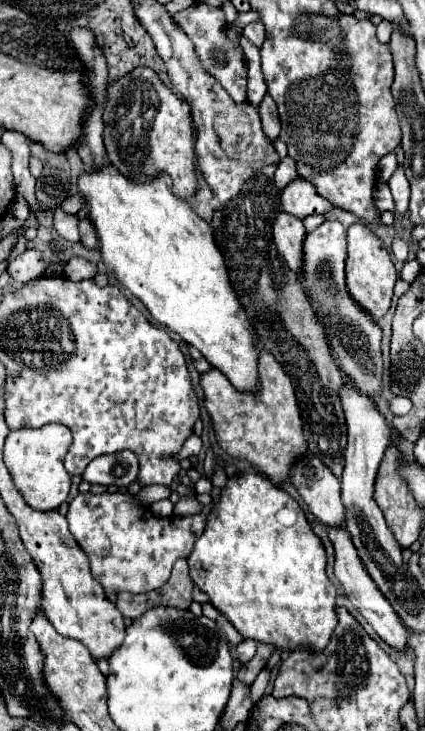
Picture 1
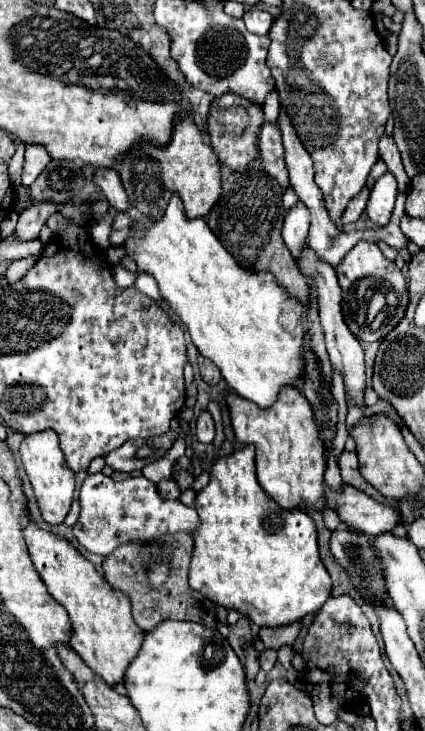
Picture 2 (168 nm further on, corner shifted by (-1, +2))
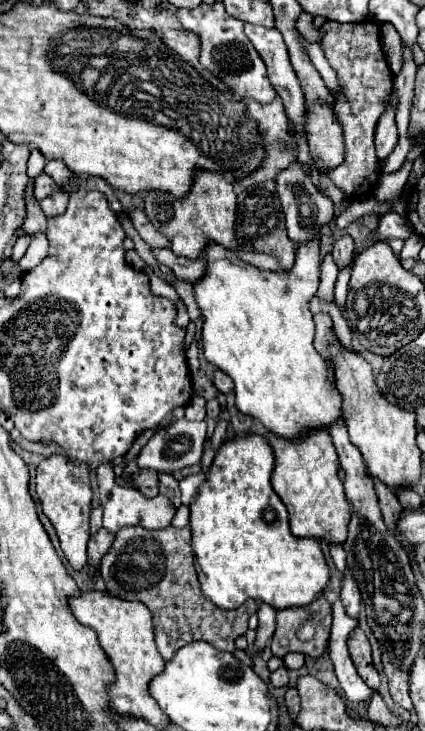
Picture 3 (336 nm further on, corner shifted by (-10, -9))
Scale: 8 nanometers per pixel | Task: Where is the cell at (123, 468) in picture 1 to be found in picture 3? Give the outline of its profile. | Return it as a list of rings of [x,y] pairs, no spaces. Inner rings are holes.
[[[176,420],[164,432],[158,432],[138,454],[138,468],[174,474],[200,462],[206,440],[206,422]]]

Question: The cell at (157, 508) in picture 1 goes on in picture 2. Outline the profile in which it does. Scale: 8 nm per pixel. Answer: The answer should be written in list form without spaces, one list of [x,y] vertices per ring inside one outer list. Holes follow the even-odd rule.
[[[161,481],[159,485],[159,493],[165,497],[165,499],[179,499],[179,487],[175,481]]]

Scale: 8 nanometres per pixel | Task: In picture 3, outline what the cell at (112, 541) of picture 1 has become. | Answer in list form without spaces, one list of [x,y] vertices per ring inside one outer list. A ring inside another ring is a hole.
[[[110,462],[108,464],[100,464],[100,468],[96,470],[96,476],[98,476],[98,490],[100,490],[100,504],[102,504],[102,510],[104,510],[104,522],[102,522],[102,528],[108,530],[110,534],[118,534],[118,530],[122,528],[128,528],[128,526],[142,526],[146,530],[164,530],[168,526],[172,526],[172,520],[174,520],[174,514],[176,514],[176,508],[174,504],[158,494],[154,498],[146,498],[142,496],[138,490],[134,488],[124,488],[124,486],[118,486],[116,480],[114,480],[114,472],[112,472],[112,466]]]

